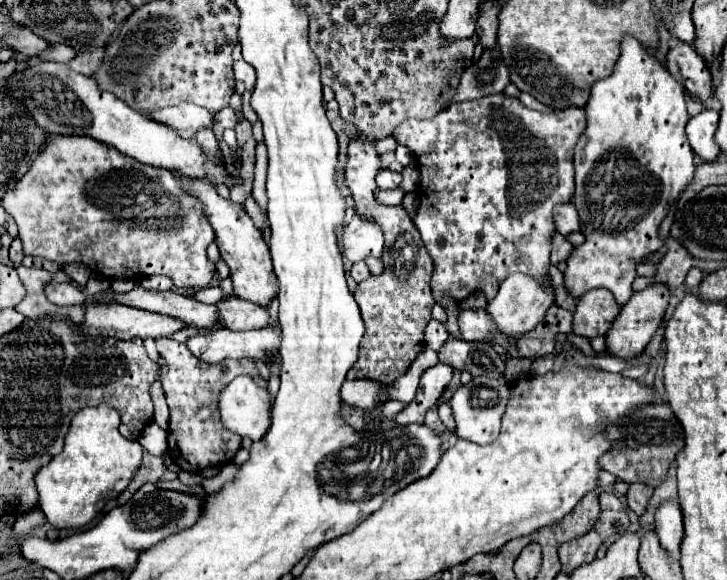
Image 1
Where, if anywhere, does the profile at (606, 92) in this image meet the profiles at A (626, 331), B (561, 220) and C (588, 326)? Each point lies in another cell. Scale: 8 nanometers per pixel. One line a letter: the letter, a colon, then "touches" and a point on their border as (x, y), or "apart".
A: touches (627, 300)
B: touches (577, 213)
C: touches (602, 288)

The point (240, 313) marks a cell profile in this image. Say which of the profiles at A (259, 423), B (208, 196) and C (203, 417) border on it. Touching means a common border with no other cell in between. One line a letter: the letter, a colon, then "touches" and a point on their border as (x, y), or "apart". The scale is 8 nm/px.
A: apart
B: touches (249, 300)
C: apart

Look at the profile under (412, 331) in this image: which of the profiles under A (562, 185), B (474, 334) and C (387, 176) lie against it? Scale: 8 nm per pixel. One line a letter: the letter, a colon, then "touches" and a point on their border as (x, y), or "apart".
A: touches (430, 258)
B: apart
C: touches (375, 180)

